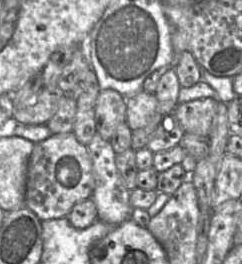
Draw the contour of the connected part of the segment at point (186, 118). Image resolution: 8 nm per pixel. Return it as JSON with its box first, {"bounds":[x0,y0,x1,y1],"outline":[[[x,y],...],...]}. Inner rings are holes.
{"bounds":[173,98,218,137],"outline":[[[206,98],[178,103],[173,112],[184,132],[208,137],[218,102],[216,98]]]}

